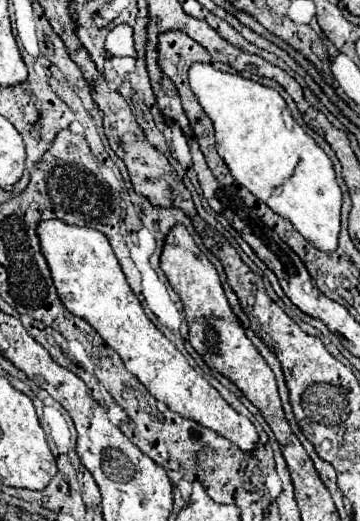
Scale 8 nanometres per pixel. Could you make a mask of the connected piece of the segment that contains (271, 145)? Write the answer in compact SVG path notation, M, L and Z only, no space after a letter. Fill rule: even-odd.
M194 63L190 67L188 79L204 113L214 123L216 149L218 149L218 155L222 155L222 159L226 161L232 177L248 191L252 191L260 201L264 201L274 213L288 219L310 245L328 253L336 251L338 233L340 233L342 191L338 187L332 161L318 147L318 143L296 121L292 121L290 109L286 101L280 97L280 93L256 81L244 79L242 75L222 73L212 65L204 65L204 63Z

